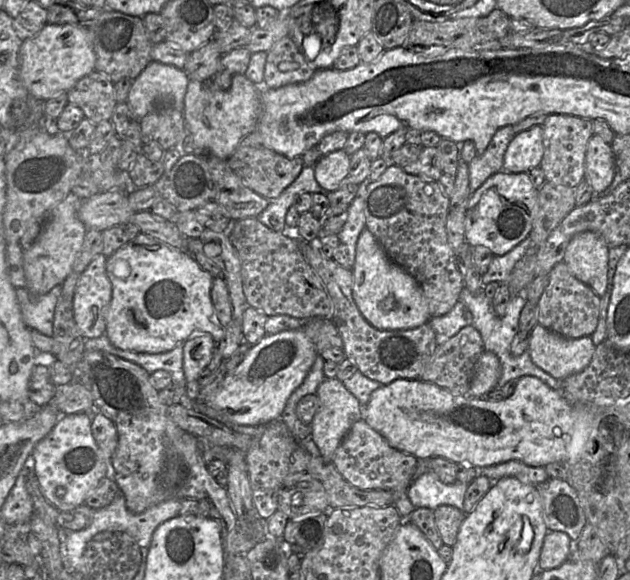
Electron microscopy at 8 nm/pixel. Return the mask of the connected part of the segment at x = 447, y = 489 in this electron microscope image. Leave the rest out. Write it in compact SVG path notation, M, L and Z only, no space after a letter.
M430 470L414 478L407 496L414 507L436 509L440 505L450 505L463 510L463 500L468 484L456 481L444 484Z

